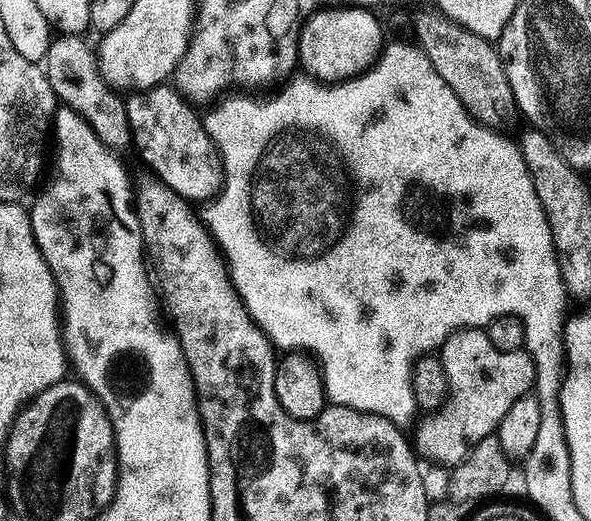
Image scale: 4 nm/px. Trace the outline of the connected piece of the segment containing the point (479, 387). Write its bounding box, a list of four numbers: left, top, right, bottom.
[415,328,535,468]

